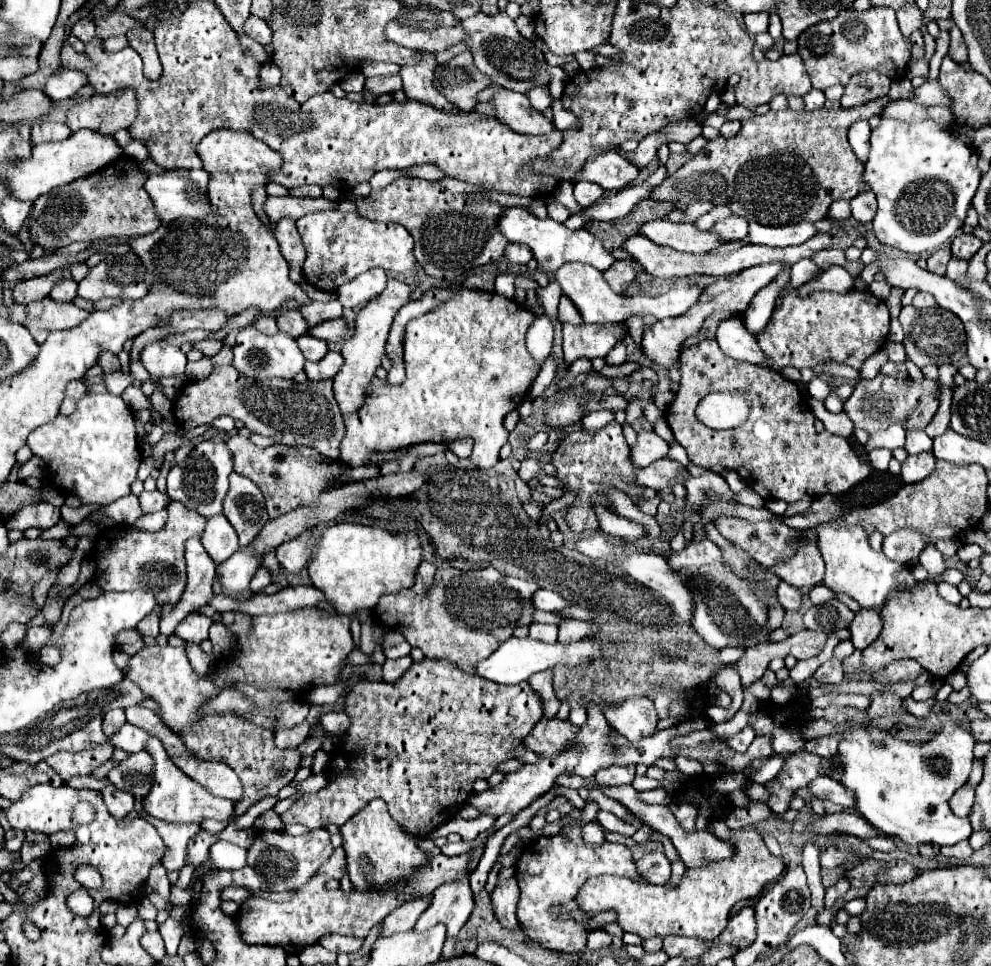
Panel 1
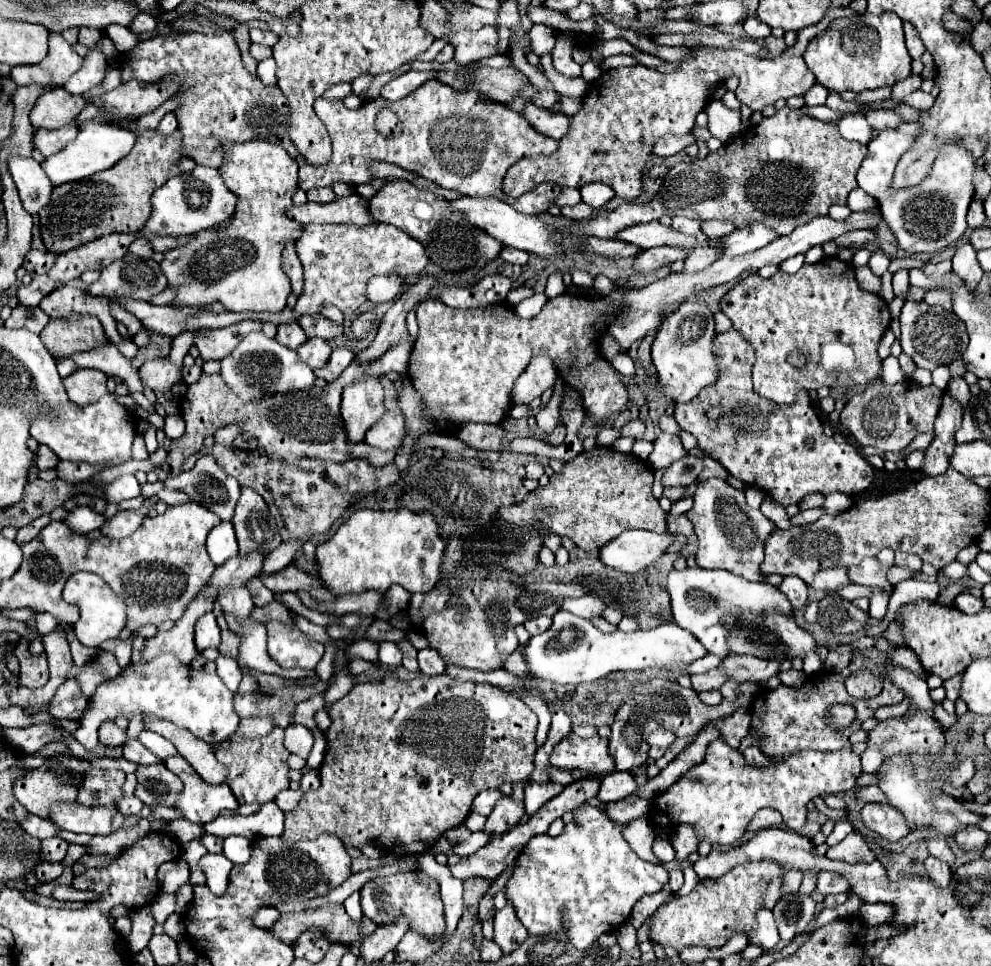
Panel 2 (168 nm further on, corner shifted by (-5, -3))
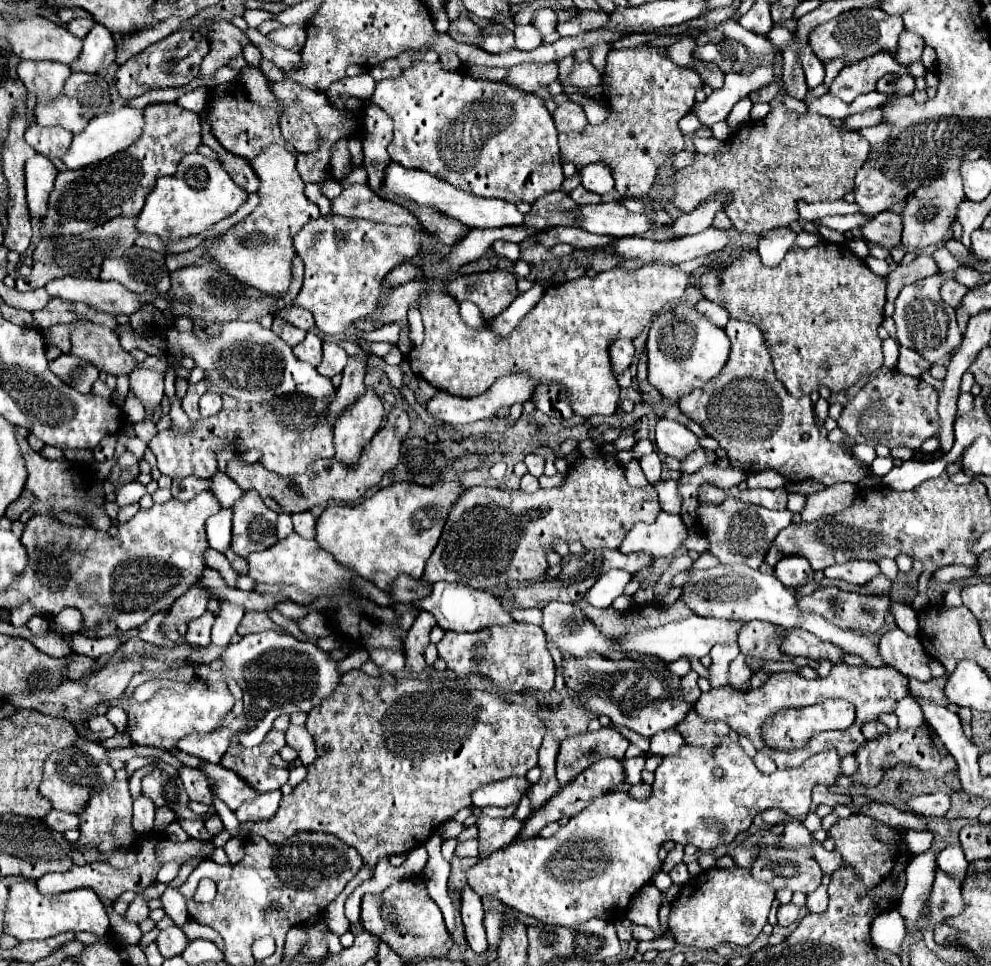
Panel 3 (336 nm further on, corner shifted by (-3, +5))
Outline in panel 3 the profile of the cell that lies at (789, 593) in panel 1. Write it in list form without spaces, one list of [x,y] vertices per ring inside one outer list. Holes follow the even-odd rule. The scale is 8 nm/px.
[[[791,554],[781,558],[781,562],[775,564],[775,576],[787,586],[787,588],[799,588],[811,578],[813,570],[801,554]]]

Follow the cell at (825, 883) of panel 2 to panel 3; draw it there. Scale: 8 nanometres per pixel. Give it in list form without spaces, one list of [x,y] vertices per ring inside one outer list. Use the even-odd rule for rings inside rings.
[[[799,820],[787,822],[785,832],[781,834],[781,846],[777,846],[777,850],[761,850],[761,854],[757,854],[757,858],[751,866],[753,878],[757,878],[761,882],[769,882],[775,892],[781,888],[789,888],[793,892],[811,894],[821,884],[821,876],[823,876],[815,858],[809,854],[812,840],[812,834]]]

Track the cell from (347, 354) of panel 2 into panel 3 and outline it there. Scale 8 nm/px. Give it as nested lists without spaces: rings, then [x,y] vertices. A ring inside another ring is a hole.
[[[323,342],[323,362],[317,366],[317,372],[321,372],[327,378],[333,378],[335,374],[343,372],[347,366],[347,352],[339,348],[335,342]]]

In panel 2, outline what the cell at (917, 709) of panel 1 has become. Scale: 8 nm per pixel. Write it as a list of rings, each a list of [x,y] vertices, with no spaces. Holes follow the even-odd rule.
[[[935,704],[933,716],[937,718],[937,722],[939,722],[943,728],[951,728],[951,726],[955,726],[955,722],[957,722],[957,720],[955,720],[955,714],[947,714],[941,704]]]

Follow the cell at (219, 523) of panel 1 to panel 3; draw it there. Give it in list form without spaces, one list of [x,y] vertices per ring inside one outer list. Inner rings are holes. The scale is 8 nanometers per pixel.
[[[221,508],[207,520],[207,544],[219,552],[225,552],[231,544],[231,508]]]

